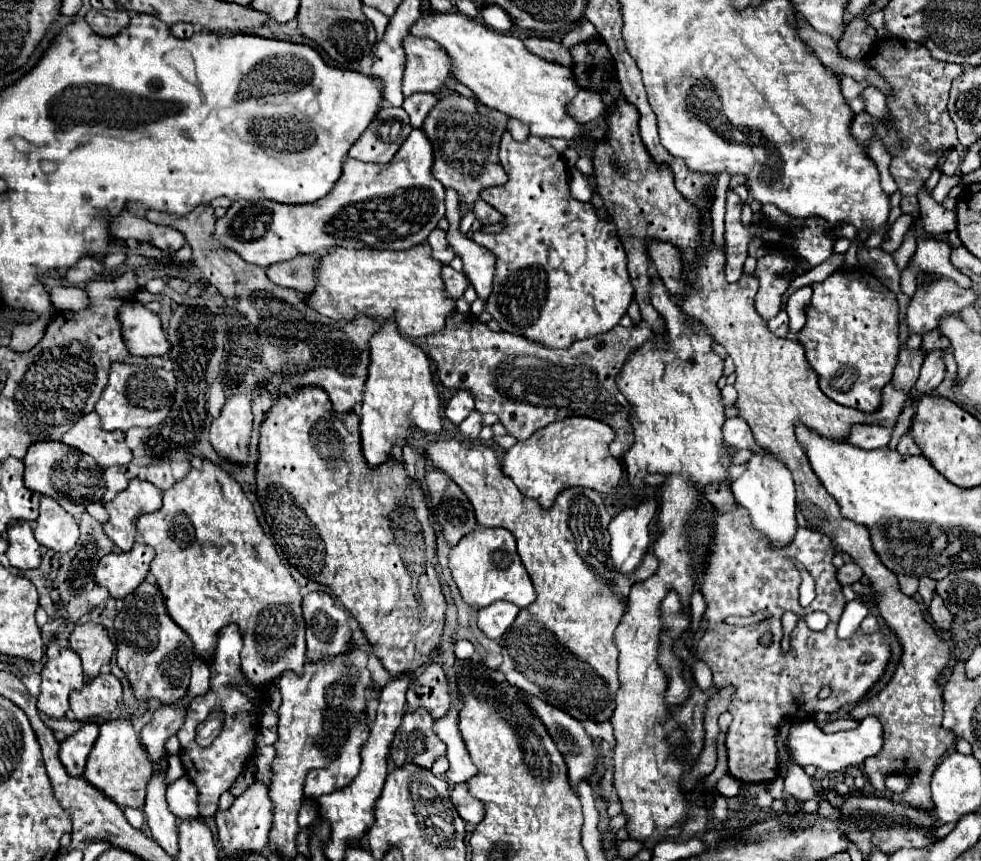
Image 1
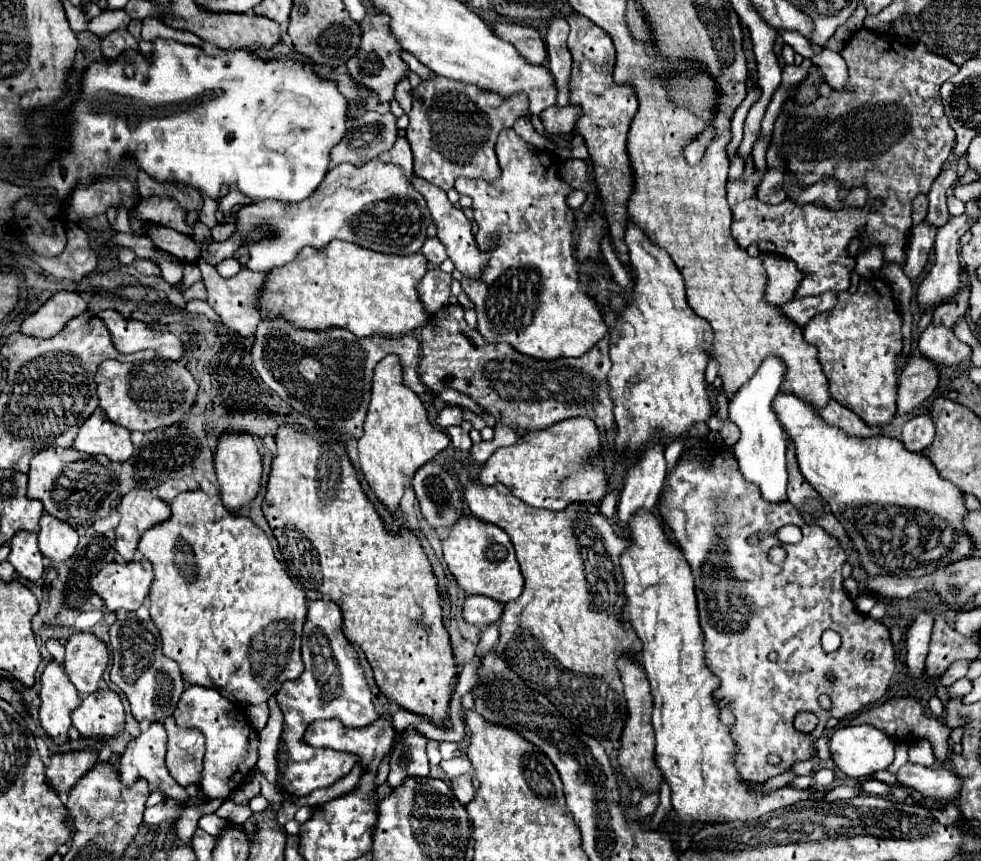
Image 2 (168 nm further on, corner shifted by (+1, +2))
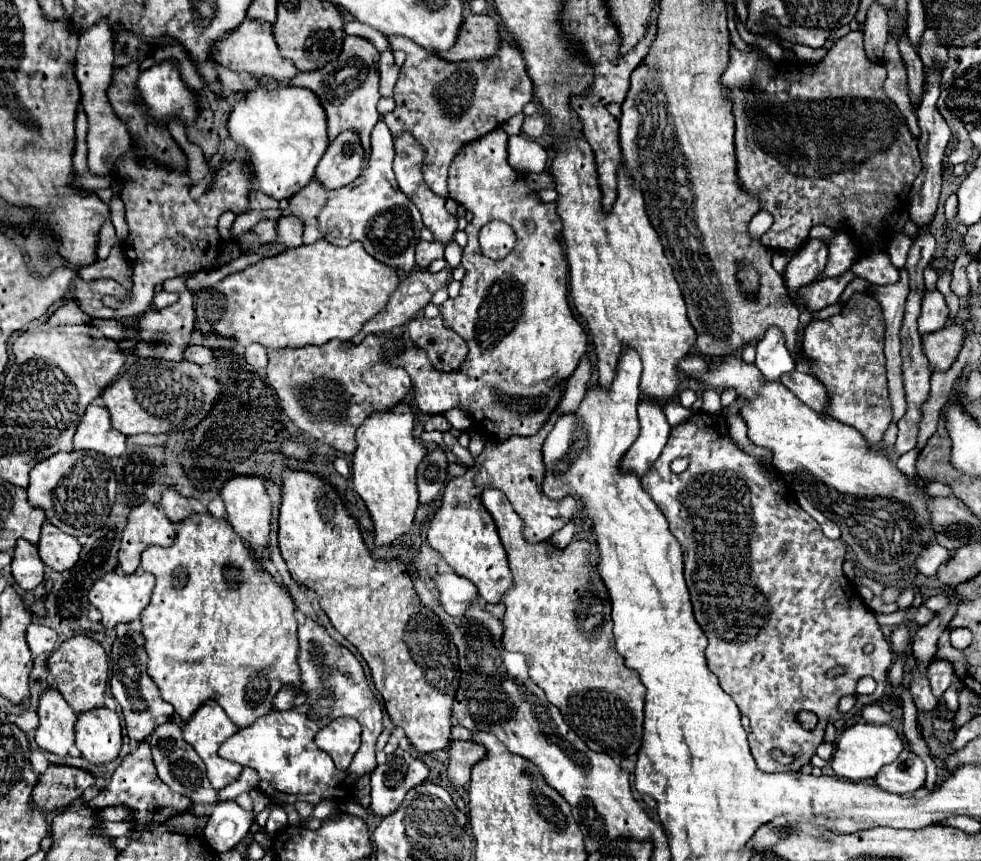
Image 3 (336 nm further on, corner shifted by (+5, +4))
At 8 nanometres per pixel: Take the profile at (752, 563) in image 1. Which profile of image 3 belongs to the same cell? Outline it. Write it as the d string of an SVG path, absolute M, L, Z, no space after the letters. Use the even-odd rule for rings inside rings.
M698 412L694 416L690 416L684 424L672 428L672 434L668 438L668 444L664 446L660 458L654 462L654 468L642 478L642 488L650 494L650 498L656 502L656 506L662 510L662 514L666 516L668 524L670 524L670 532L676 536L676 528L680 528L680 522L682 522L682 544L684 544L684 574L686 574L686 584L688 584L688 590L690 590L690 600L692 600L692 606L694 606L694 618L696 622L700 624L700 628L704 630L706 638L708 638L708 646L706 646L706 660L708 660L708 668L718 676L720 680L720 686L724 692L728 692L732 696L732 700L738 704L740 708L740 714L748 716L750 720L750 734L748 734L748 742L750 742L750 750L752 750L752 756L758 764L758 768L762 772L796 772L800 770L804 764L810 764L810 758L814 756L816 752L816 746L822 742L824 738L824 730L830 722L836 722L840 718L848 720L852 716L856 716L866 704L874 704L882 698L882 694L886 692L888 688L888 668L893 663L894 655L891 648L891 644L884 638L876 618L874 618L874 612L864 606L856 586L850 584L850 580L844 576L842 572L842 564L844 564L844 556L846 556L846 546L842 540L830 540L822 534L822 528L820 524L810 516L806 514L798 502L796 502L796 496L794 492L790 490L790 486L780 478L778 472L774 472L774 476L770 476L770 472L762 472L762 468L758 468L758 458L752 458L748 456L728 434L728 424L726 420L720 416L720 414L704 414L704 412ZM674 458L688 458L690 464L684 472L680 474L674 474L670 470L670 464ZM740 506L748 506L750 508L750 518L752 518L752 532L748 534L748 566L740 566L740 518L746 518L746 512L740 512L742 508ZM872 644L874 650L872 654L864 654L864 646ZM832 668L842 668L844 674L836 676L836 678L826 678L826 670L832 670ZM864 676L872 676L876 680L876 690L870 694L870 696L862 696L856 692L856 684L860 678ZM842 696L854 696L856 698L856 704L850 712L842 714L838 712L838 700ZM800 710L810 710L814 714L818 714L818 726L814 732L806 732L798 720L796 720L796 714ZM772 748L780 748L786 756L792 756L794 762L788 764L788 766L780 766L776 764L772 758L770 758L770 750Z

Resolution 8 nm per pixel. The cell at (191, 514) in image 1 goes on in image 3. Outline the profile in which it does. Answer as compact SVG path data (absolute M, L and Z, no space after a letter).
M190 514L188 518L184 518L182 522L176 524L176 540L172 542L172 546L162 548L162 546L148 546L142 552L140 558L140 566L144 568L144 572L150 572L156 576L156 586L152 592L152 600L150 604L142 610L142 634L146 636L146 652L148 652L148 674L150 678L158 684L160 694L166 702L170 702L176 710L176 714L186 720L192 716L192 712L208 698L212 698L214 702L218 702L224 712L228 714L228 718L238 726L238 728L246 728L246 724L252 724L258 716L264 716L266 712L272 710L272 700L276 696L276 692L284 686L284 684L292 684L298 690L298 680L300 680L300 668L298 668L298 638L296 638L296 628L298 622L294 618L294 598L290 594L290 590L276 578L272 576L266 568L262 568L262 562L256 560L252 548L234 534L232 526L228 520L224 518L214 518L212 514Z

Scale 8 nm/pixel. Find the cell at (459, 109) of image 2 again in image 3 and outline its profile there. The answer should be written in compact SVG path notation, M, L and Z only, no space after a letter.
M388 38L392 48L406 52L406 62L394 90L396 108L384 116L394 138L410 132L414 140L424 148L426 156L422 162L422 174L430 190L438 196L448 196L446 178L448 168L456 154L470 142L480 140L484 134L496 130L512 116L520 114L532 100L530 76L526 62L514 44L506 44L498 60L476 60L476 62L446 62L438 56L430 56L424 48L410 44L410 40Z

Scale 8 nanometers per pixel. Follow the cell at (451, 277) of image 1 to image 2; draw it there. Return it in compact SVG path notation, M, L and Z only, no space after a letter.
M430 268L424 278L418 282L418 296L422 306L426 306L426 314L434 314L438 312L450 296L450 282L452 276L444 274L440 268Z

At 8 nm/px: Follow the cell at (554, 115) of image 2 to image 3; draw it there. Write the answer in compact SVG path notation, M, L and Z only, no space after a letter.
M536 112L524 120L524 134L532 140L540 138L548 126L548 116L544 112Z

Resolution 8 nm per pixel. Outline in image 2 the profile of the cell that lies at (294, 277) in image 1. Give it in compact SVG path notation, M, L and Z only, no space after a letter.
M198 258L196 260L196 266L200 268L202 280L204 280L206 290L208 290L208 304L218 312L218 316L222 318L222 322L226 326L238 330L238 334L242 338L254 338L256 326L260 322L260 312L258 312L258 306L256 306L256 298L260 294L260 288L258 286L262 286L264 272L252 272L248 268L242 268L236 276L222 278L216 272L216 268L210 262L206 262L204 258Z

